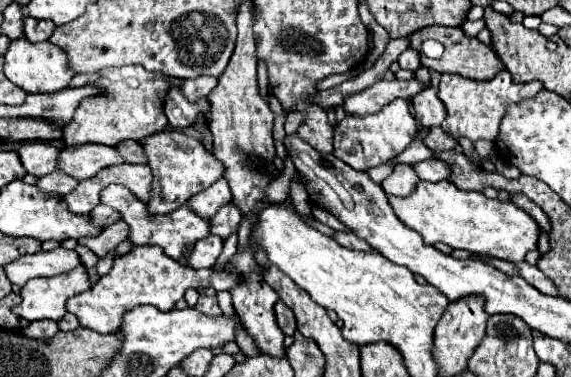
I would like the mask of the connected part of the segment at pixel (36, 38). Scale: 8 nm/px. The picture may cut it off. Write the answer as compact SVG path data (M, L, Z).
M33 17L25 19L25 39L31 43L47 41L49 35L53 33L53 23L49 21L37 21Z

